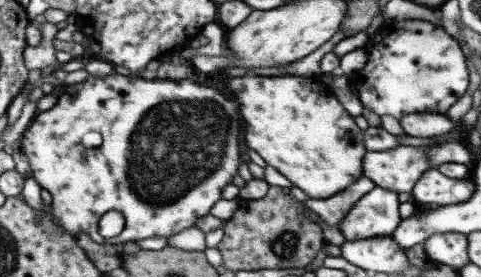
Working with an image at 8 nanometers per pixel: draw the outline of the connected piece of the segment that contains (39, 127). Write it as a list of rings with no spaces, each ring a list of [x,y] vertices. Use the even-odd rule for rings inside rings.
[[[89,74],[83,82],[64,85],[57,99],[51,109],[36,113],[24,132],[23,142],[24,152],[31,160],[34,179],[53,197],[53,217],[70,234],[77,236],[87,232],[97,243],[114,246],[147,237],[171,238],[193,227],[195,219],[210,213],[222,198],[224,187],[231,184],[239,173],[239,163],[243,161],[239,137],[244,128],[241,109],[231,97],[225,97],[217,89],[193,83],[191,79],[173,83],[120,74],[105,77]],[[89,131],[100,133],[103,139],[100,146],[87,148],[83,145],[83,135]],[[113,210],[125,216],[125,231],[107,239],[101,237],[99,222],[105,213]]]

